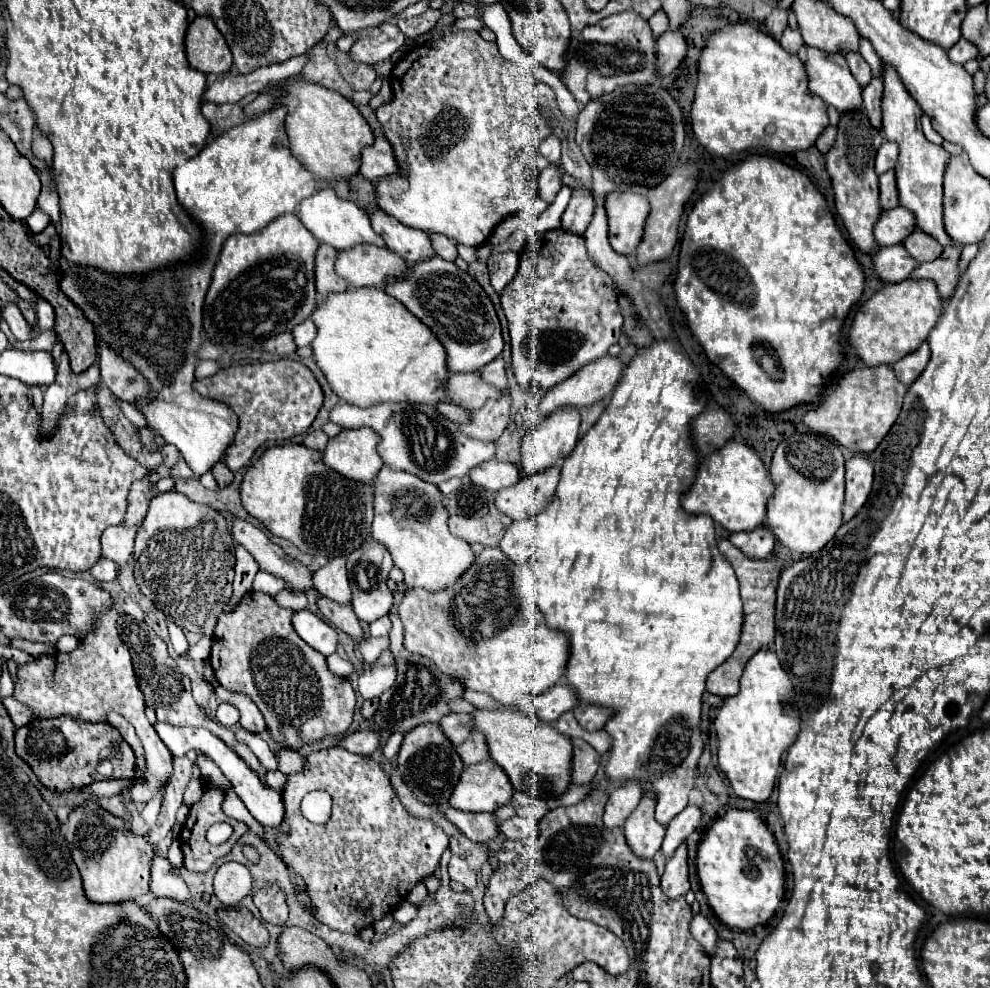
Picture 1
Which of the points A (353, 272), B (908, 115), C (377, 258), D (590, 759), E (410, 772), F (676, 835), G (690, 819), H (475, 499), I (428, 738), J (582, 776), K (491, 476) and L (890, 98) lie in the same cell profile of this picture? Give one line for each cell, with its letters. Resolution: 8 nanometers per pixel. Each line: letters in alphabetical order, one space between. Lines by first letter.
A C
B L
D J
E I
F G
H
K

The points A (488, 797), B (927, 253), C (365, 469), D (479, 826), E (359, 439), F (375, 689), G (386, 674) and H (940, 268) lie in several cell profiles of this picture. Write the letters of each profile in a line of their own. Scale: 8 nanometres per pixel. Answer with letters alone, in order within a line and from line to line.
A
B
C E
D
F G
H

